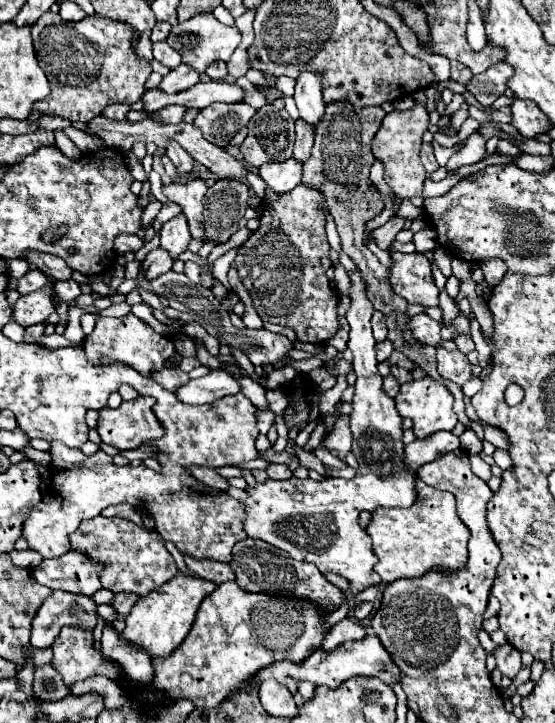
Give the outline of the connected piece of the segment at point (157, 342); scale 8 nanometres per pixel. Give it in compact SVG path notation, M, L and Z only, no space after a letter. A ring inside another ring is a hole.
M128 313L122 319L100 317L96 321L94 331L84 339L84 351L90 363L102 363L102 359L110 359L114 363L130 365L144 377L152 377L154 371L166 369L166 361L172 355L176 355L176 345L170 337L156 333L148 323L138 319L134 313Z

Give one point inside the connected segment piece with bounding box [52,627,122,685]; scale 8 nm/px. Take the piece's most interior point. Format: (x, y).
(75, 658)

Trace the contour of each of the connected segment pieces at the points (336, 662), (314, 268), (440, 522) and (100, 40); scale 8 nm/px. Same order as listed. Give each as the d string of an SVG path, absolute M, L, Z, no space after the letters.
M366 635L360 641L346 641L346 643L334 647L330 651L320 647L302 663L290 663L290 661L272 663L272 665L264 667L256 675L256 679L252 679L252 681L256 685L262 683L264 679L276 679L278 683L286 683L288 677L292 677L294 681L310 681L316 687L326 685L330 689L336 689L342 681L346 681L350 677L378 677L386 685L394 687L398 683L398 679L400 679L400 669L396 667L396 663L392 663L392 657L388 655L388 651L384 651L384 645L380 643L380 639L376 635Z
M300 183L298 187L294 187L284 195L272 195L272 191L266 189L262 205L264 205L264 213L258 217L260 227L248 237L244 245L240 245L234 261L240 281L252 295L254 309L262 321L270 321L294 329L296 337L304 343L322 343L338 331L338 295L331 281L326 277L326 271L332 267L332 261L330 261L330 245L326 241L326 231L324 231L326 213L320 207L324 205L324 195Z
M420 479L418 499L408 509L376 509L366 533L372 537L372 549L380 559L374 569L382 581L392 583L396 579L416 579L432 569L458 571L468 559L468 529L456 515L454 495L428 487Z
M48 11L32 25L32 39L38 63L44 69L52 89L46 99L34 103L33 111L58 115L72 123L86 123L112 103L136 103L142 97L146 79L152 73L150 63L144 63L144 59L136 55L132 45L134 29L126 23L100 15L68 23L62 21L60 15Z

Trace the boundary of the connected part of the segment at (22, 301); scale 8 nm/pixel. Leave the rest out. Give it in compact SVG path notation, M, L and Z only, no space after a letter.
M48 285L48 287L42 287L40 291L36 291L32 295L22 295L18 299L18 303L14 305L12 317L20 325L28 327L28 325L44 323L54 311L56 311L54 289L52 289L52 285Z

